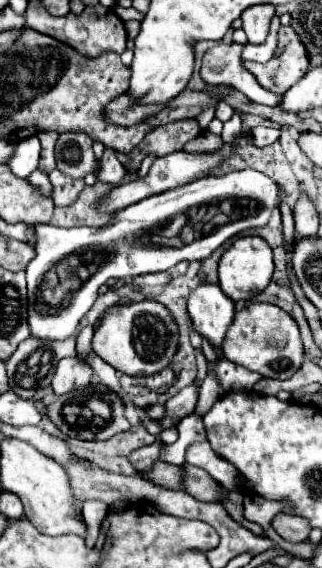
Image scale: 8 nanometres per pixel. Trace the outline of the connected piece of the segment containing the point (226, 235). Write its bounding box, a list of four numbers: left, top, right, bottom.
[26,169,276,341]

